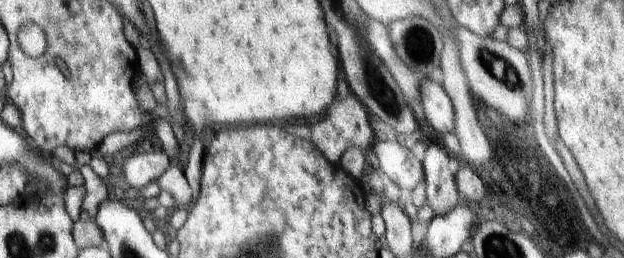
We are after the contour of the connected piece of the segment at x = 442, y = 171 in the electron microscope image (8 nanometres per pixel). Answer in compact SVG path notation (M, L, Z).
M431 144L421 161L426 181L427 204L435 216L448 214L462 201L462 196L454 184L454 176L448 170L451 157L449 154L442 146Z

